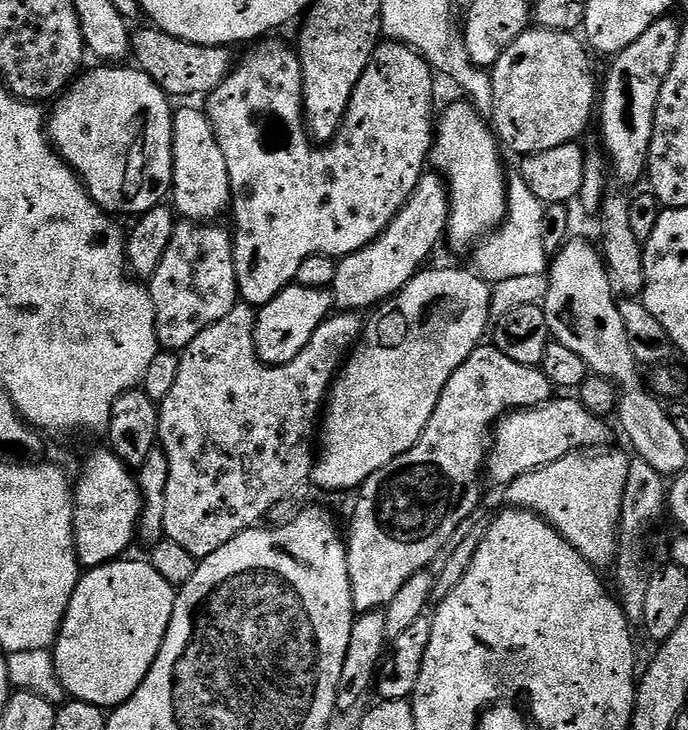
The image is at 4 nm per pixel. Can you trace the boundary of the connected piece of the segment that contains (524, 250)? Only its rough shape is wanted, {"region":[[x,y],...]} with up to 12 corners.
{"region":[[518,172],[508,210],[475,248],[489,283],[544,274],[545,205]]}

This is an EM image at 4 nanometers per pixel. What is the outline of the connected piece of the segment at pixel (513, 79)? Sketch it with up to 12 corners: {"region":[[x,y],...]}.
{"region":[[529,27],[490,69],[499,143],[574,144],[598,80],[579,35]]}

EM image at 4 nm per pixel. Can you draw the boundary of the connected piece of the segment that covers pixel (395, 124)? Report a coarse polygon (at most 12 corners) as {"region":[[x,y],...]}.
{"region":[[264,38],[206,97],[243,303],[386,230],[425,176],[434,69],[381,42],[336,136]]}

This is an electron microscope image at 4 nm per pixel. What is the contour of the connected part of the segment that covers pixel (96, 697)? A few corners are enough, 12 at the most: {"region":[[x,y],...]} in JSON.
{"region":[[147,559],[81,575],[51,649],[105,710],[142,686],[177,589]]}

